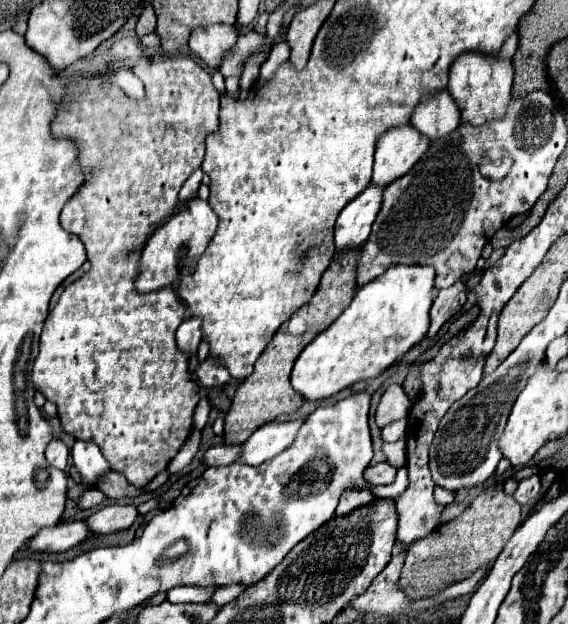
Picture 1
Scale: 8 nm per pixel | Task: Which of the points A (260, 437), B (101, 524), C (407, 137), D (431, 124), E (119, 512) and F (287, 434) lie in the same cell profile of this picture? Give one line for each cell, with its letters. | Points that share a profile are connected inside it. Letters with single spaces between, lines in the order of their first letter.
A F
B E
C
D

